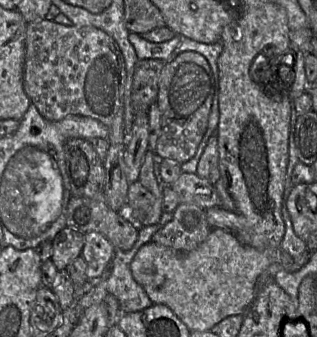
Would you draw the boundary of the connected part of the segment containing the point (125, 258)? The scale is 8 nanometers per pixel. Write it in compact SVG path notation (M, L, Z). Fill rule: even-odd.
M159 222L139 227L138 238L130 250L115 250L105 282L108 293L117 298L122 312L142 311L153 305L143 287L133 278L130 265L141 246L151 242L153 234L161 227Z

